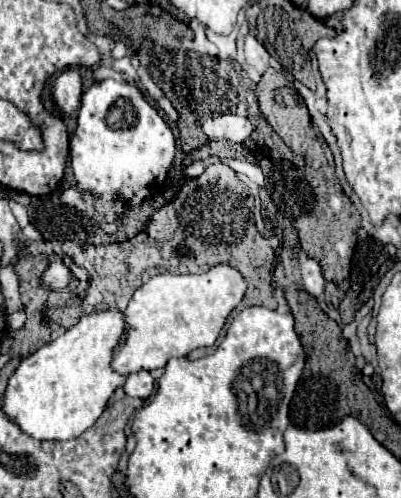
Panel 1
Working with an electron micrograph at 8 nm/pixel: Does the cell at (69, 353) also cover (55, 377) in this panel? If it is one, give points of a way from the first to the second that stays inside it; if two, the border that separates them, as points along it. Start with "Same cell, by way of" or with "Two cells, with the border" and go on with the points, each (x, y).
Same cell, by way of (60, 366)

